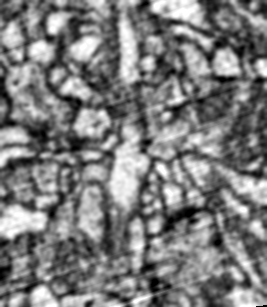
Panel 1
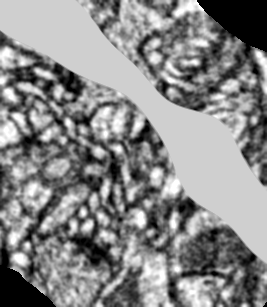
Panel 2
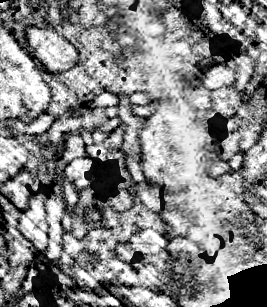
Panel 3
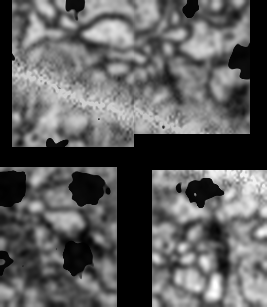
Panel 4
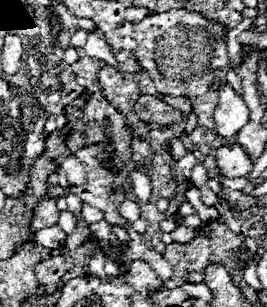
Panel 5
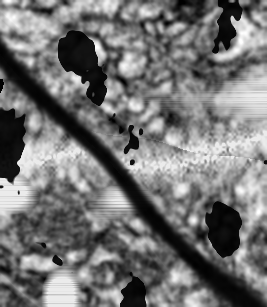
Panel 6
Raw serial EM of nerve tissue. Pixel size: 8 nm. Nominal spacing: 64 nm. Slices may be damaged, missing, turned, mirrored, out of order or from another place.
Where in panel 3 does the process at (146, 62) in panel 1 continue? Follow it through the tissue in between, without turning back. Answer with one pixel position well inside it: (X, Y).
(145, 240)

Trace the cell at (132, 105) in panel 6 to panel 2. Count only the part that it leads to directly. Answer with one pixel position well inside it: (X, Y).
(136, 217)

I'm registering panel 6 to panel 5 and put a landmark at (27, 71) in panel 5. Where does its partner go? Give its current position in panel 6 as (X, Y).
(62, 247)

